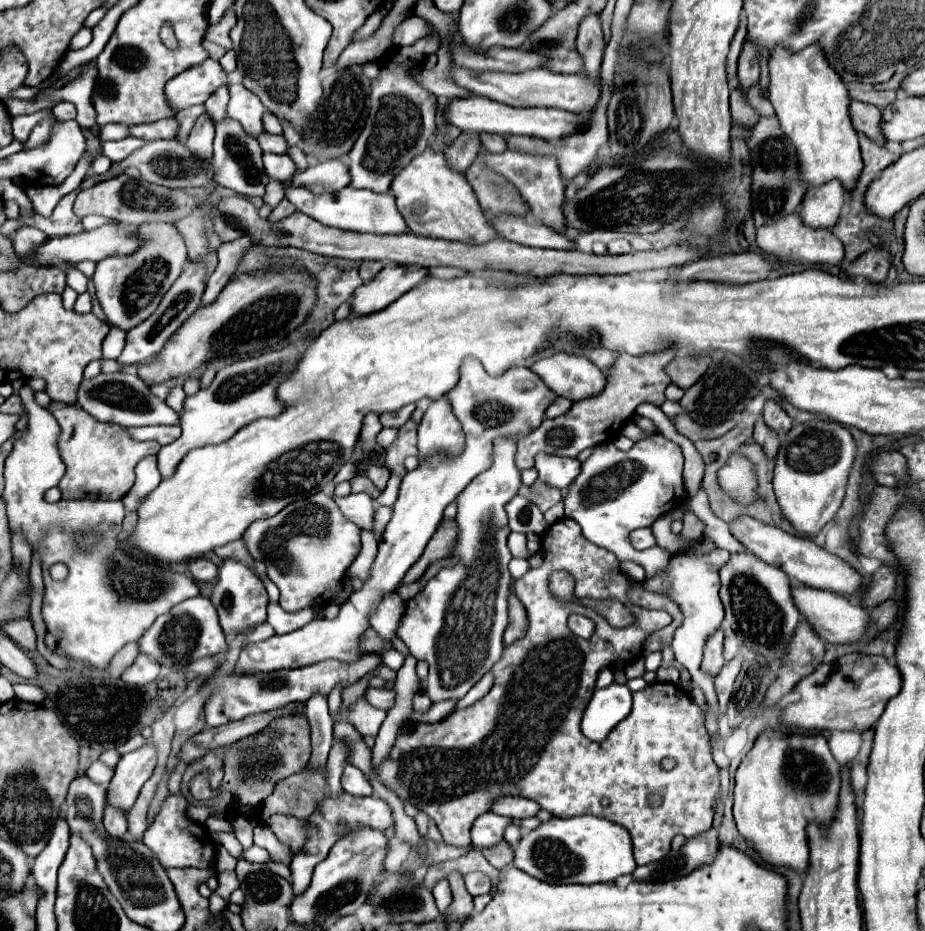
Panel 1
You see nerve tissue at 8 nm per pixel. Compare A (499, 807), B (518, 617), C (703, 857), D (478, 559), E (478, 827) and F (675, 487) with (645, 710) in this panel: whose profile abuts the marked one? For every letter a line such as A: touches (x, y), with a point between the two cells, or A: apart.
A: touches (517, 795)
B: touches (526, 617)
C: touches (654, 861)
D: touches (499, 659)
E: touches (472, 823)
F: touches (592, 541)

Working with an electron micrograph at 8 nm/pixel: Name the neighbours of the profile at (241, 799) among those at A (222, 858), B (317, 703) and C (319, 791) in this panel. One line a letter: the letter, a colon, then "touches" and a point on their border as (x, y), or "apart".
A: apart
B: touches (310, 739)
C: touches (277, 784)

